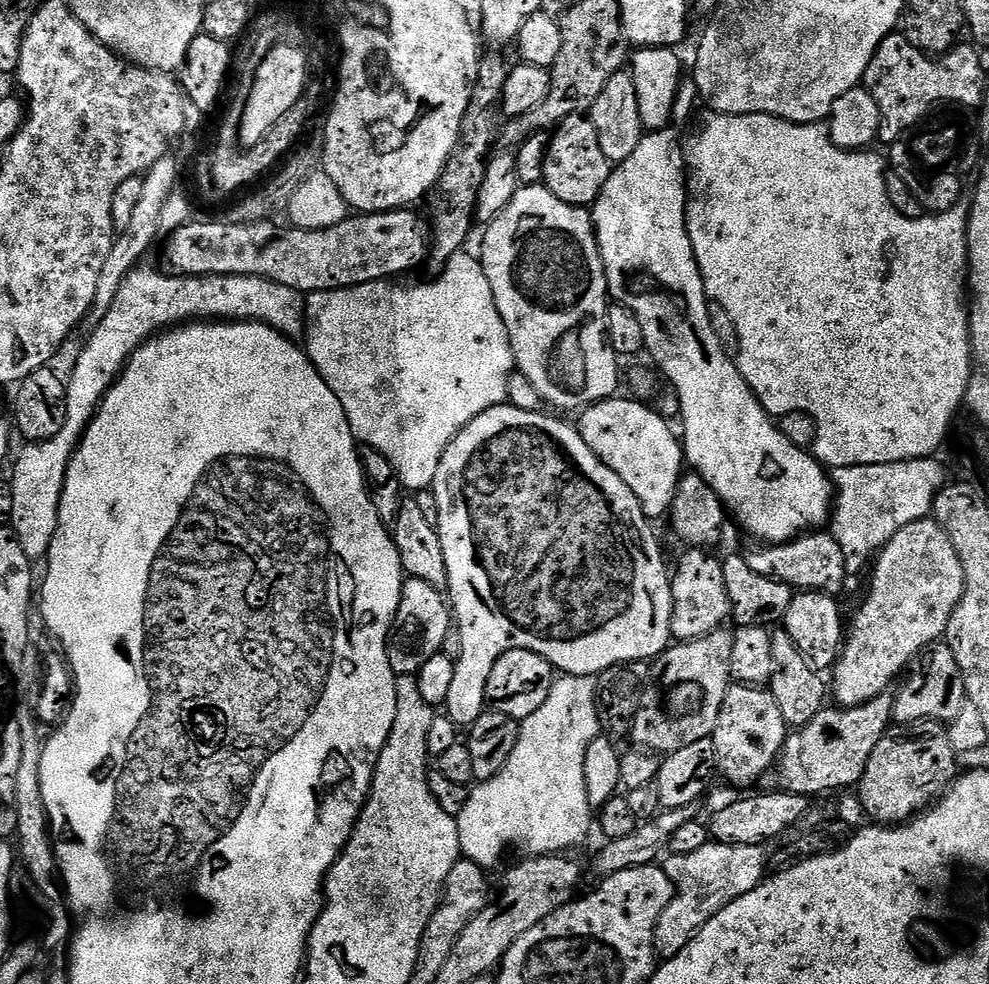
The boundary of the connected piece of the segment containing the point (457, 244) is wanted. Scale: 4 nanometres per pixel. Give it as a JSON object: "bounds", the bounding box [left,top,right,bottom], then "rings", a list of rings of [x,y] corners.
{"bounds":[426,51,510,274],"rings":[[[499,51],[481,55],[478,66],[478,78],[472,88],[470,106],[462,118],[462,131],[460,140],[456,143],[455,150],[444,167],[444,173],[440,175],[440,181],[436,183],[431,193],[432,216],[430,215],[430,227],[432,230],[432,247],[426,261],[429,273],[439,274],[441,270],[454,258],[454,254],[465,251],[468,235],[472,232],[472,224],[477,223],[476,207],[478,206],[478,190],[482,190],[482,180],[486,178],[488,161],[493,155],[500,139],[500,129],[506,123],[504,106],[502,104],[502,90],[506,86],[506,78],[510,71]]]}

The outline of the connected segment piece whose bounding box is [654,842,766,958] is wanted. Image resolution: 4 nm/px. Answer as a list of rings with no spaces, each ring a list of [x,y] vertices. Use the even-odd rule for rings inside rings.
[[[709,842],[702,846],[702,850],[694,850],[692,854],[669,855],[665,859],[662,867],[674,891],[672,900],[662,910],[656,923],[654,942],[657,957],[676,956],[699,934],[702,926],[718,914],[718,910],[757,888],[766,876],[764,850],[758,844],[742,846]]]

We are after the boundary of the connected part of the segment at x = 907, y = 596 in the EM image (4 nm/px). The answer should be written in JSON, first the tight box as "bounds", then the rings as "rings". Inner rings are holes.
{"bounds":[830,518,964,708],"rings":[[[932,518],[900,528],[886,547],[880,549],[871,565],[871,572],[868,593],[852,620],[850,616],[840,656],[830,672],[830,696],[842,708],[853,708],[883,695],[896,675],[899,677],[925,648],[937,643],[947,633],[950,618],[964,597],[964,564],[944,527]]]}

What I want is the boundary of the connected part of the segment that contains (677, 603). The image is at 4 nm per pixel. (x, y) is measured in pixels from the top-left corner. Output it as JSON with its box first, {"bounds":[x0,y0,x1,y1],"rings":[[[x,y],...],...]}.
{"bounds":[670,548,732,641],"rings":[[[688,548],[681,554],[676,568],[674,564],[674,571],[670,576],[672,581],[670,630],[673,641],[697,640],[725,627],[729,619],[732,607],[730,594],[726,594],[724,566],[721,557],[712,555],[716,554],[703,548]]]}

